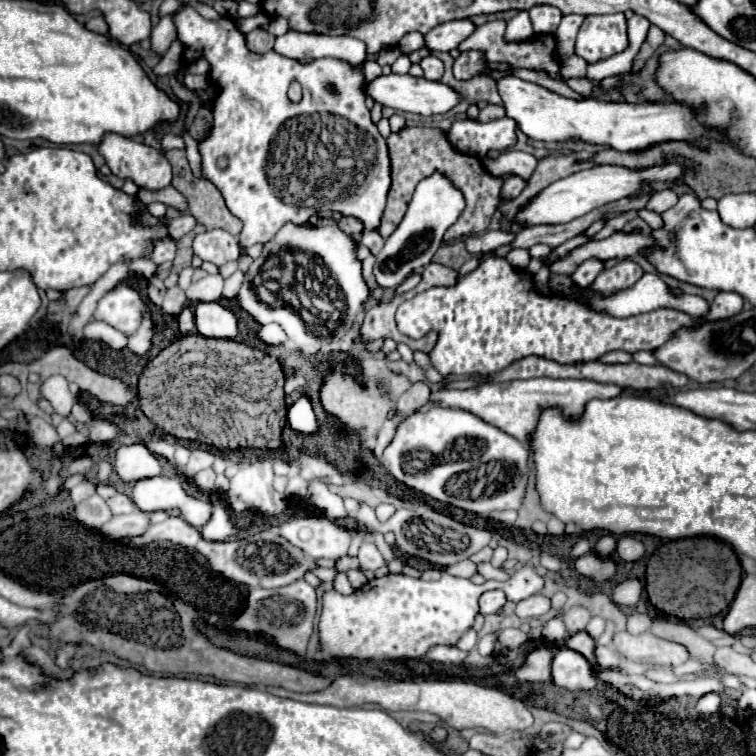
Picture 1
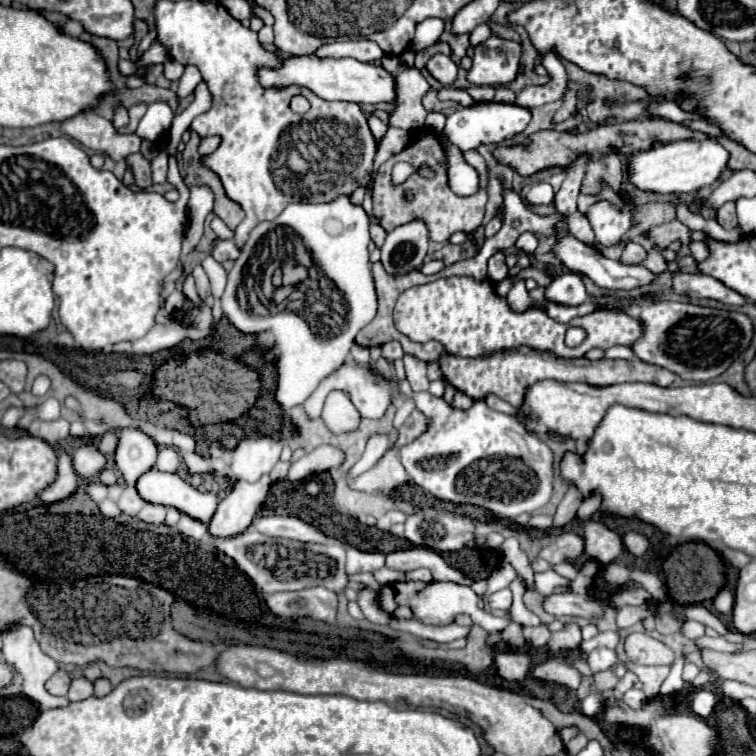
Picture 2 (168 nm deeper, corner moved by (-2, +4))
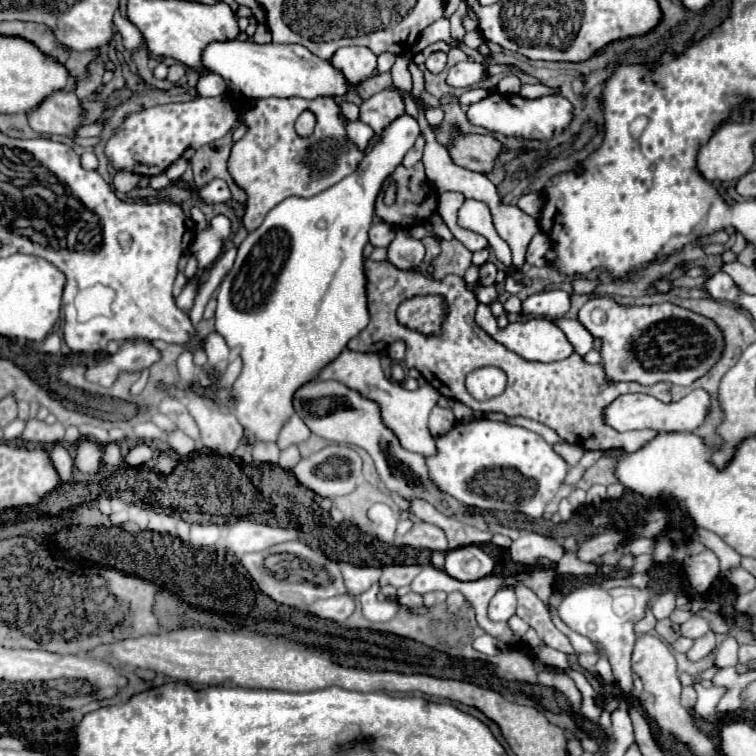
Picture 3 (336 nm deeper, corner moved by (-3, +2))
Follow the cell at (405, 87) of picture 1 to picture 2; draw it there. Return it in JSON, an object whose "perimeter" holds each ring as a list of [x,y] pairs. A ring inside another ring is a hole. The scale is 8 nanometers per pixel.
{"perimeter":[[[304,55],[304,57],[292,57],[284,59],[284,65],[274,71],[274,69],[260,69],[258,73],[260,83],[264,87],[288,87],[292,83],[304,85],[310,91],[314,91],[318,97],[326,101],[352,101],[352,103],[394,103],[396,101],[396,81],[394,75],[388,73],[384,67],[378,67],[374,63],[360,63],[356,59],[320,59],[316,55]]]}

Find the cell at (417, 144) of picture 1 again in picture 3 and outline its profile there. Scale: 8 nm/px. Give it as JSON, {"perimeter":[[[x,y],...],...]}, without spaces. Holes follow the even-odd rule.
{"perimeter":[[[421,161],[409,169],[399,165],[391,173],[387,185],[389,183],[395,183],[397,187],[395,203],[385,205],[383,191],[381,191],[381,195],[377,197],[377,205],[375,205],[375,213],[385,223],[409,227],[413,223],[425,221],[427,217],[431,217],[431,213],[437,211],[437,193],[433,187],[429,187]]]}

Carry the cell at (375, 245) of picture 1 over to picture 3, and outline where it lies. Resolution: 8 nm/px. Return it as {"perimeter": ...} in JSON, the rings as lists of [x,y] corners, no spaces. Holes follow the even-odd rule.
{"perimeter":[[[377,221],[369,229],[369,243],[373,247],[389,247],[389,243],[395,239],[395,235],[397,235],[395,227],[391,227],[389,223]]]}

